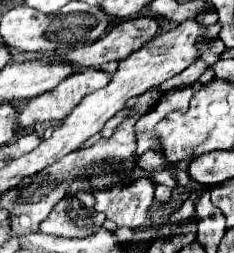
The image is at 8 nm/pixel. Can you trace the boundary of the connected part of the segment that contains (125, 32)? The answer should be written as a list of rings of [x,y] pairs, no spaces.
[[[137,16],[117,22],[111,32],[93,44],[81,46],[63,54],[67,62],[95,68],[109,60],[125,60],[129,54],[137,52],[147,40],[151,40],[159,30],[159,22],[153,16]]]

